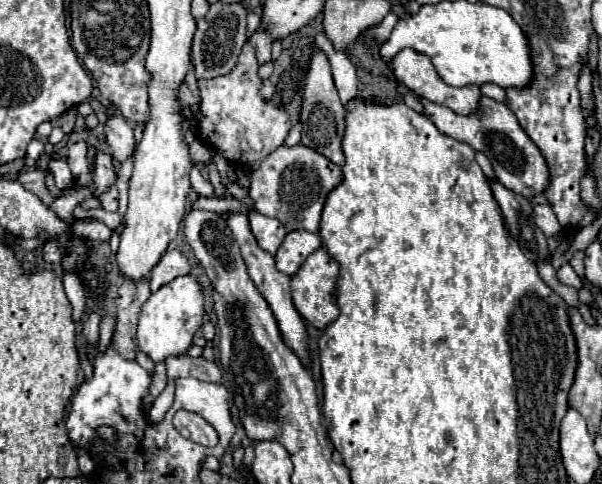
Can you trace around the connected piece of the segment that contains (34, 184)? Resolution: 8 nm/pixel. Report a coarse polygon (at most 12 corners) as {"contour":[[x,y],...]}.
{"contour":[[43,169],[19,175],[27,191],[49,207],[55,197],[45,187]]}

